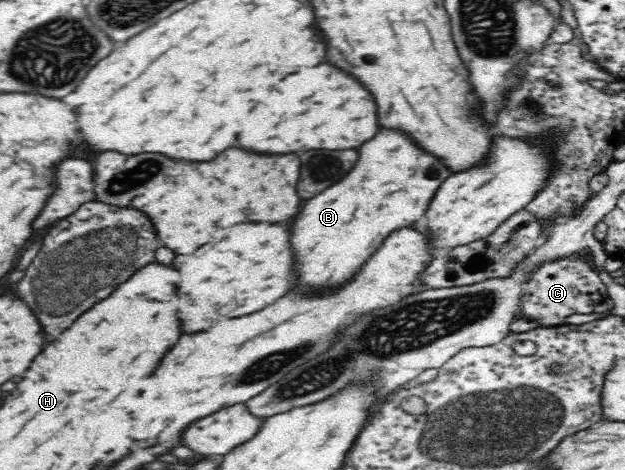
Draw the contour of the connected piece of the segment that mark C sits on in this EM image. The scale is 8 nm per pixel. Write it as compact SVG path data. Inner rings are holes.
M576 254L571 258L560 259L560 261L557 262L544 264L533 274L531 281L529 281L527 285L523 285L521 317L530 318L536 321L539 326L556 326L557 324L563 324L563 319L569 317L569 315L575 315L575 313L589 315L589 313L593 313L599 303L606 298L608 298L607 290L603 281L599 278L597 271L592 270L591 267L579 257L579 254Z

